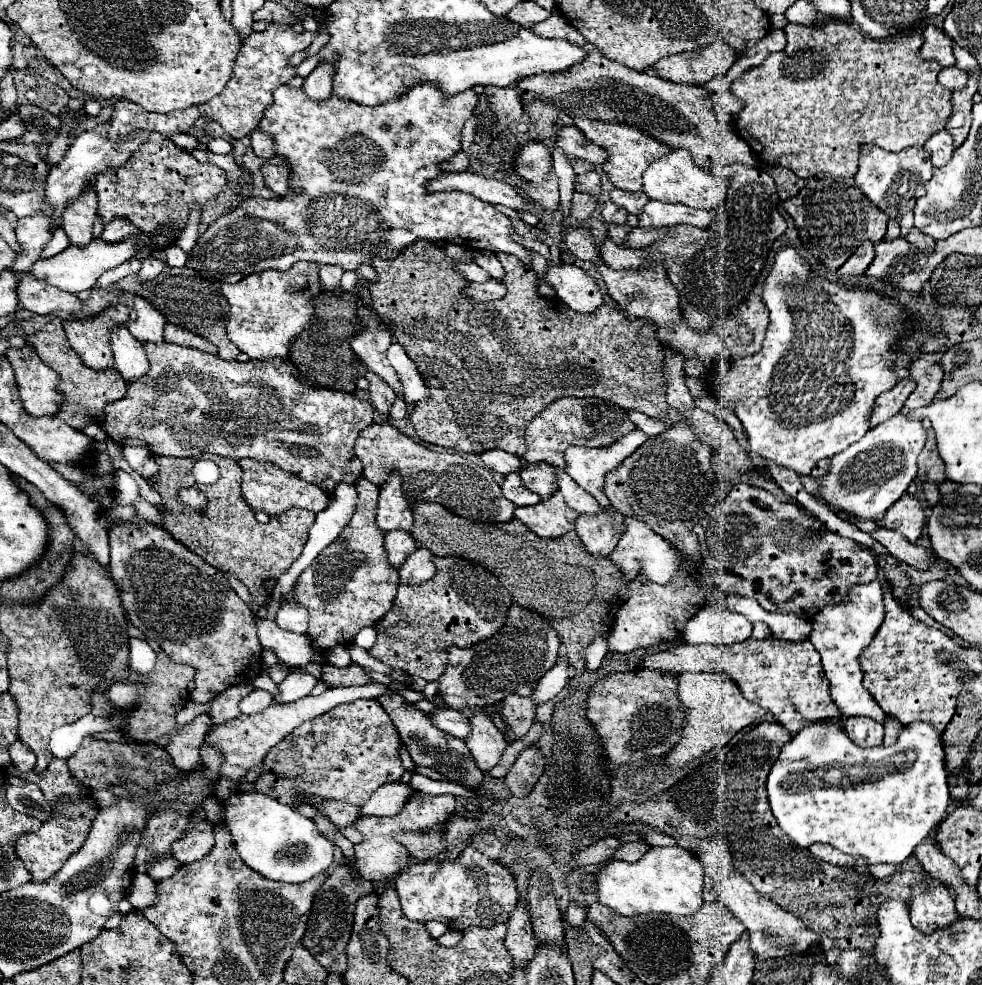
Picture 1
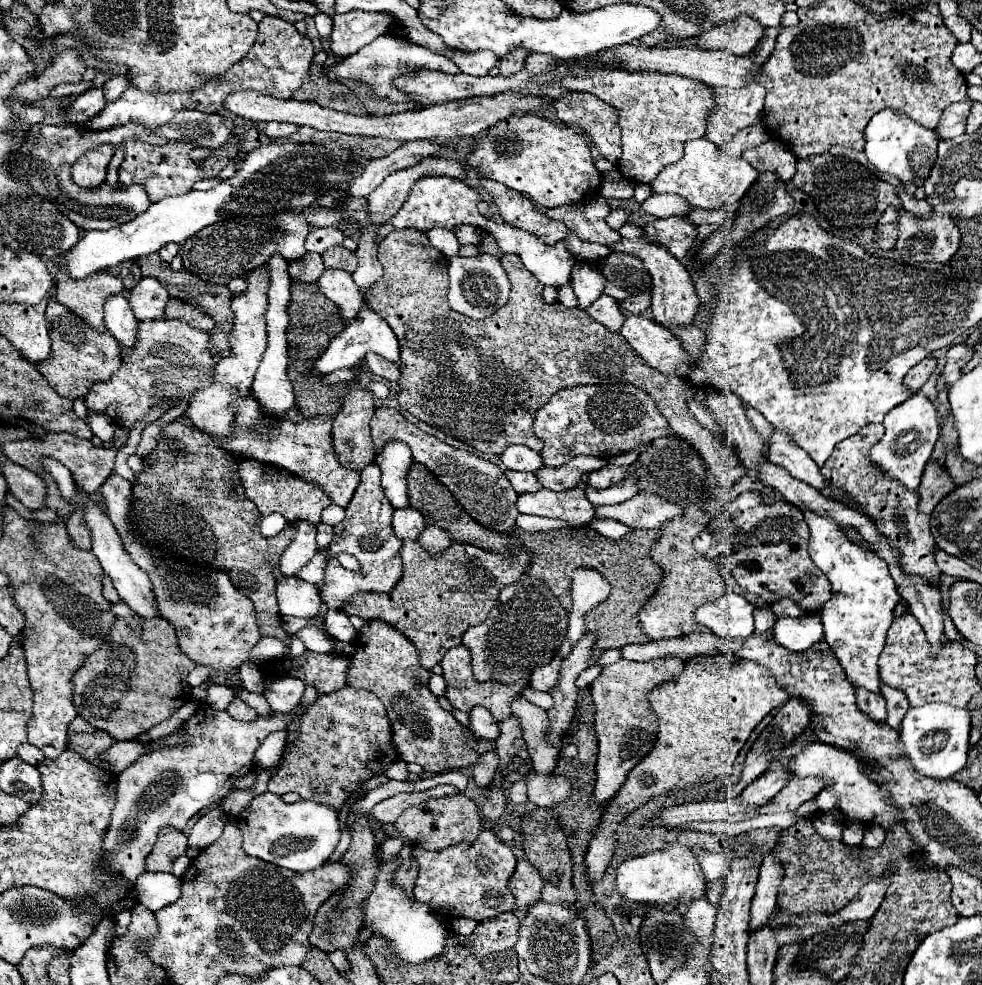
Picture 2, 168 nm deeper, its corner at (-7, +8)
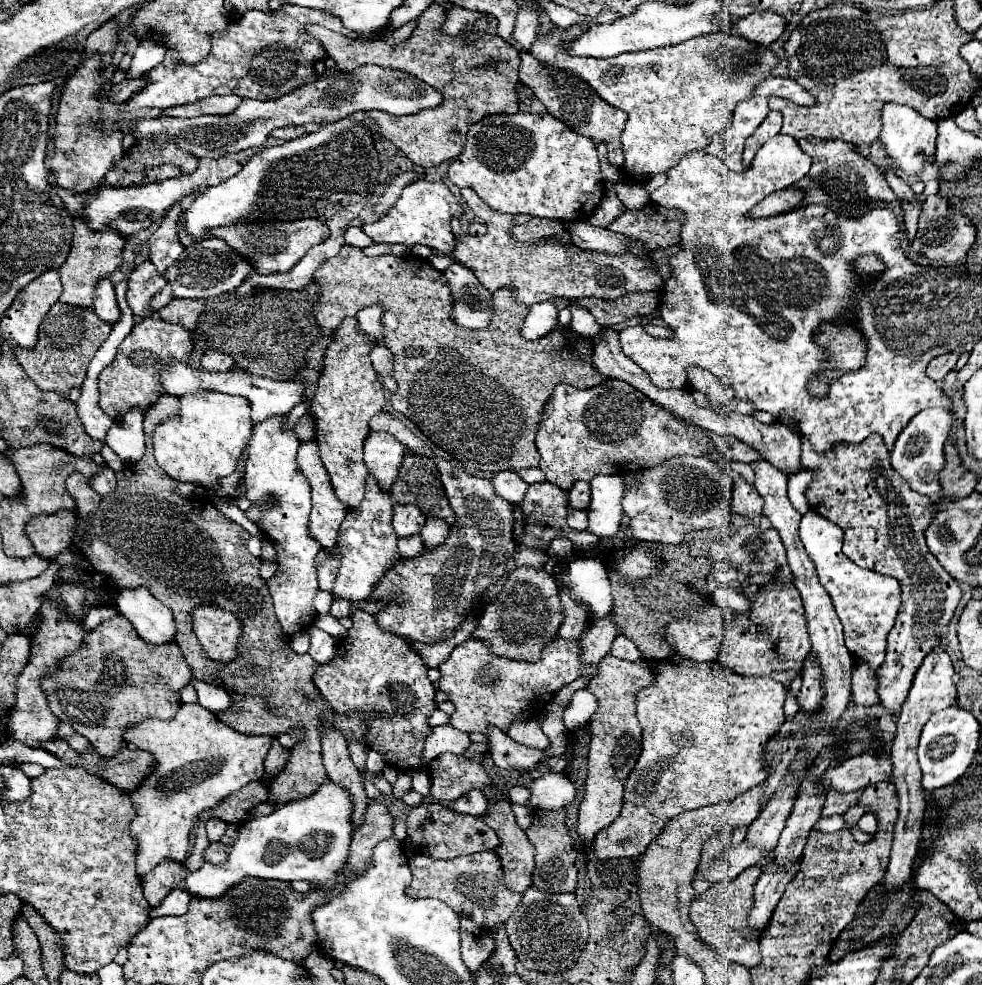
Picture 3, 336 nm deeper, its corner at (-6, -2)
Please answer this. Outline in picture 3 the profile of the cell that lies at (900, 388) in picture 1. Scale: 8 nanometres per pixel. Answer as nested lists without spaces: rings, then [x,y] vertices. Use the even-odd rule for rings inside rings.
[[[950,352],[950,354],[942,354],[942,356],[934,358],[934,360],[928,364],[928,368],[926,368],[926,376],[928,376],[930,380],[934,380],[934,382],[944,380],[944,376],[946,376],[950,370],[954,370],[956,360],[958,360],[958,352]]]

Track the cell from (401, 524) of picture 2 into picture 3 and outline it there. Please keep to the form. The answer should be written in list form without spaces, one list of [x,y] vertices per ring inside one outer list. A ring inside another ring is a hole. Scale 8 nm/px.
[[[394,506],[392,526],[400,538],[420,534],[424,522],[426,522],[426,518],[422,516],[422,512],[416,506]]]

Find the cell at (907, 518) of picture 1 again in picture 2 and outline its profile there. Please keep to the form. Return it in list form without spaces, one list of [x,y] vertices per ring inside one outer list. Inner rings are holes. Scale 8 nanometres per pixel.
[[[929,460],[919,486],[919,494],[921,494],[919,510],[931,514],[933,508],[955,488],[957,484],[951,480],[949,472],[937,460]]]

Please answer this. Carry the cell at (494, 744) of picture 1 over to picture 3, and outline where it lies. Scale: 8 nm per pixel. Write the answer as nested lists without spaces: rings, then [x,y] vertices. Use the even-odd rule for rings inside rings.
[[[470,790],[468,794],[464,794],[456,802],[452,802],[450,808],[456,812],[462,812],[462,814],[470,814],[470,816],[482,816],[488,808],[488,800],[482,790]]]

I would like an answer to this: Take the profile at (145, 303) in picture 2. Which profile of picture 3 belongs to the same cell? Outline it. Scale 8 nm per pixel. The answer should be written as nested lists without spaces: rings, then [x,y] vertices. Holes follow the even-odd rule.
[[[148,260],[130,274],[126,300],[128,300],[128,306],[132,308],[134,316],[138,316],[138,318],[150,316],[148,314],[150,300],[164,288],[164,284],[166,284],[166,278],[162,274],[158,274]]]

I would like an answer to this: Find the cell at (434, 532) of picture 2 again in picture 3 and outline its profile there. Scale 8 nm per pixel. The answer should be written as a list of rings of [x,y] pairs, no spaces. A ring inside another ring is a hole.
[[[430,518],[430,520],[426,520],[420,536],[422,536],[424,546],[430,548],[430,550],[434,550],[434,548],[442,546],[444,540],[450,536],[450,528],[448,528],[448,524],[444,520]]]

